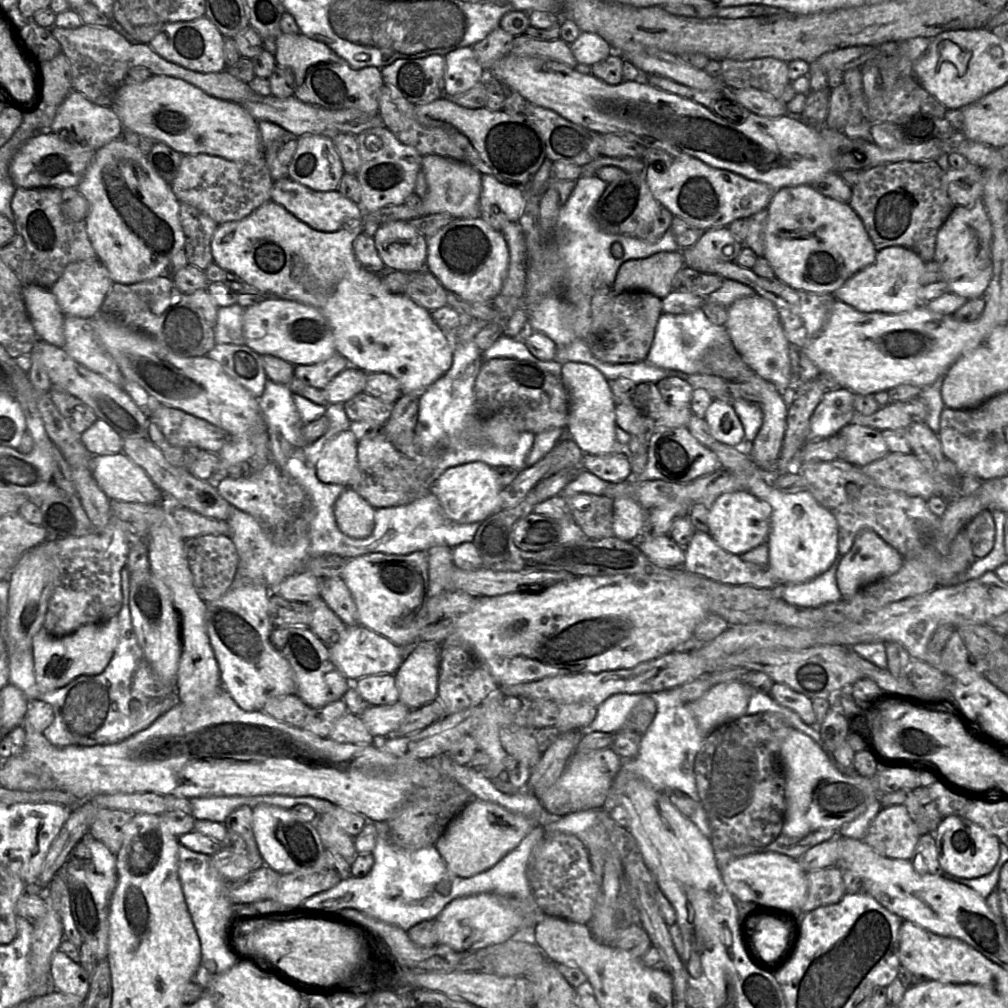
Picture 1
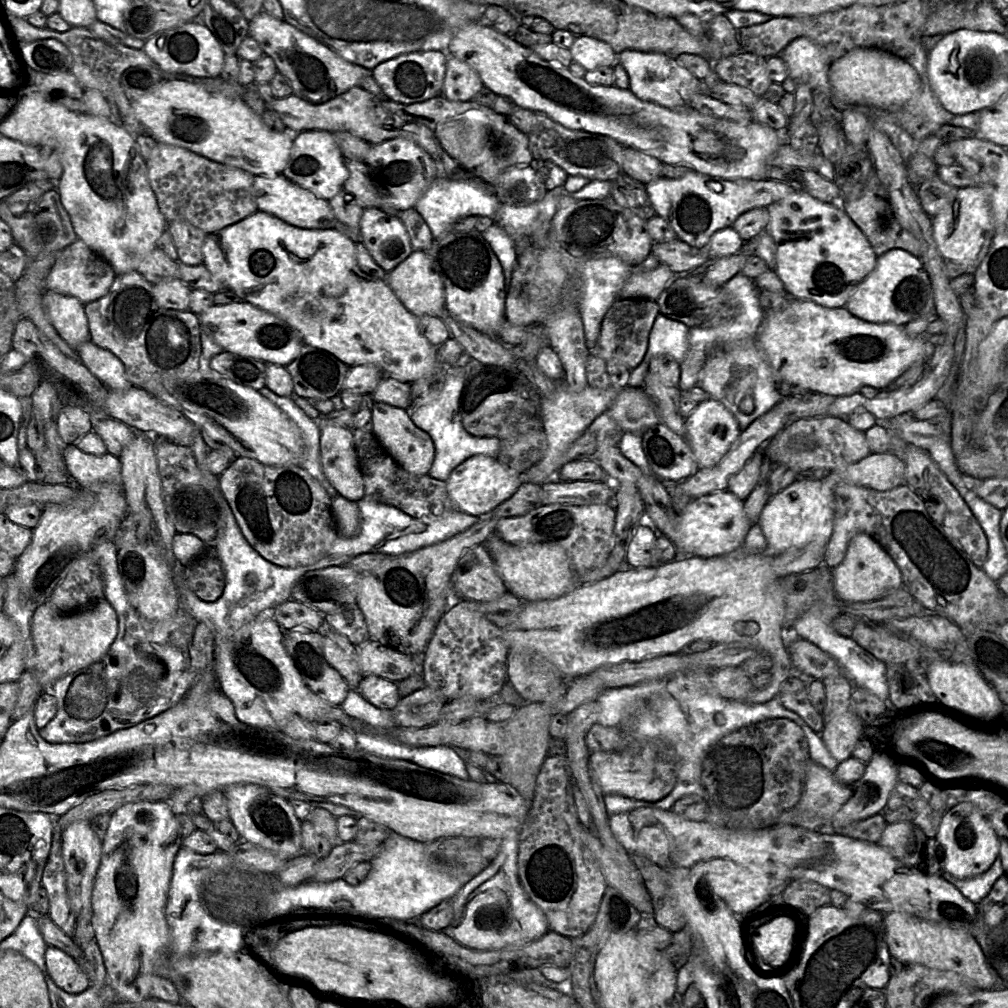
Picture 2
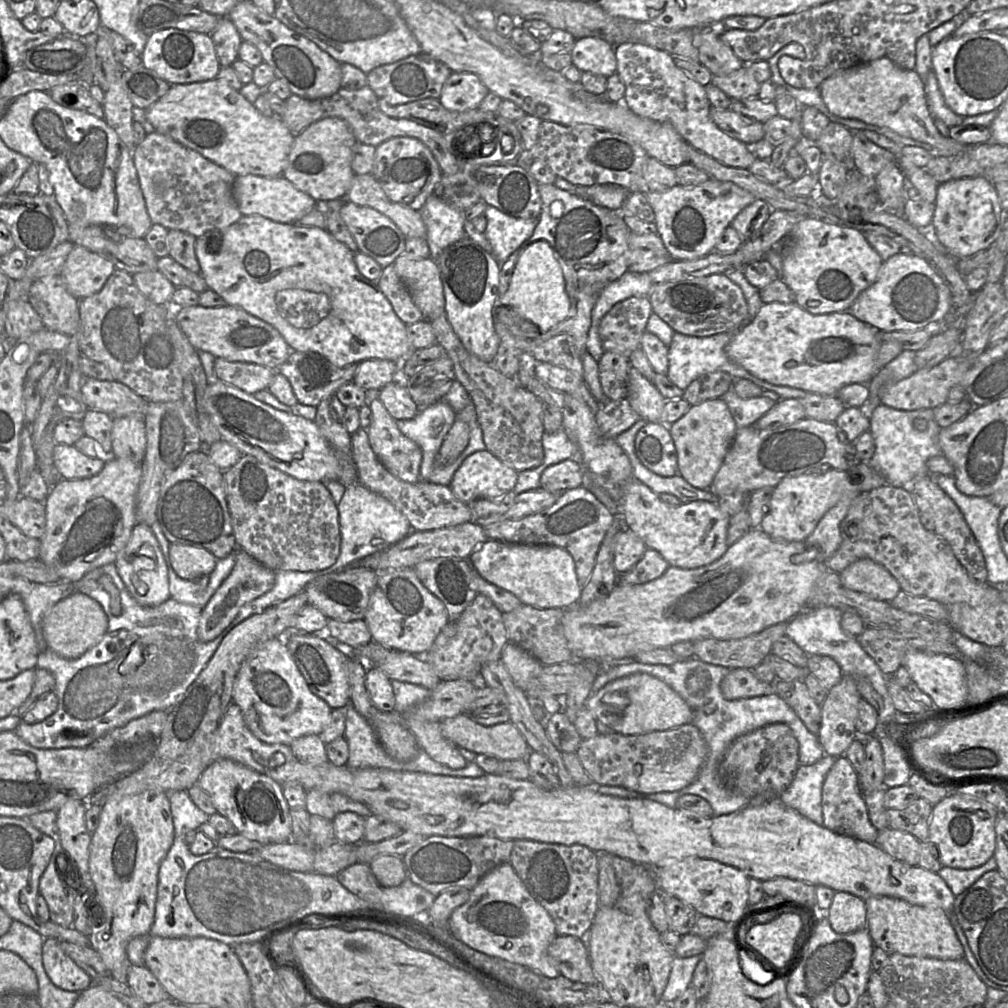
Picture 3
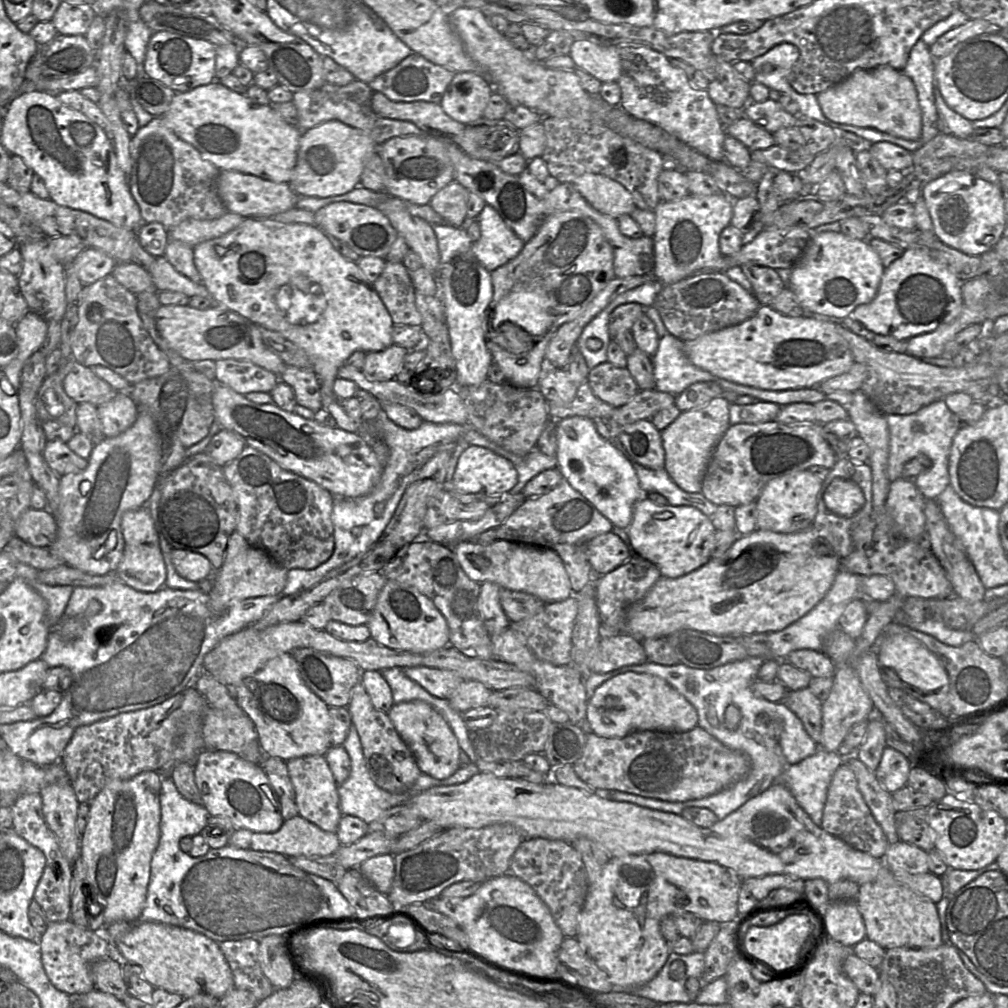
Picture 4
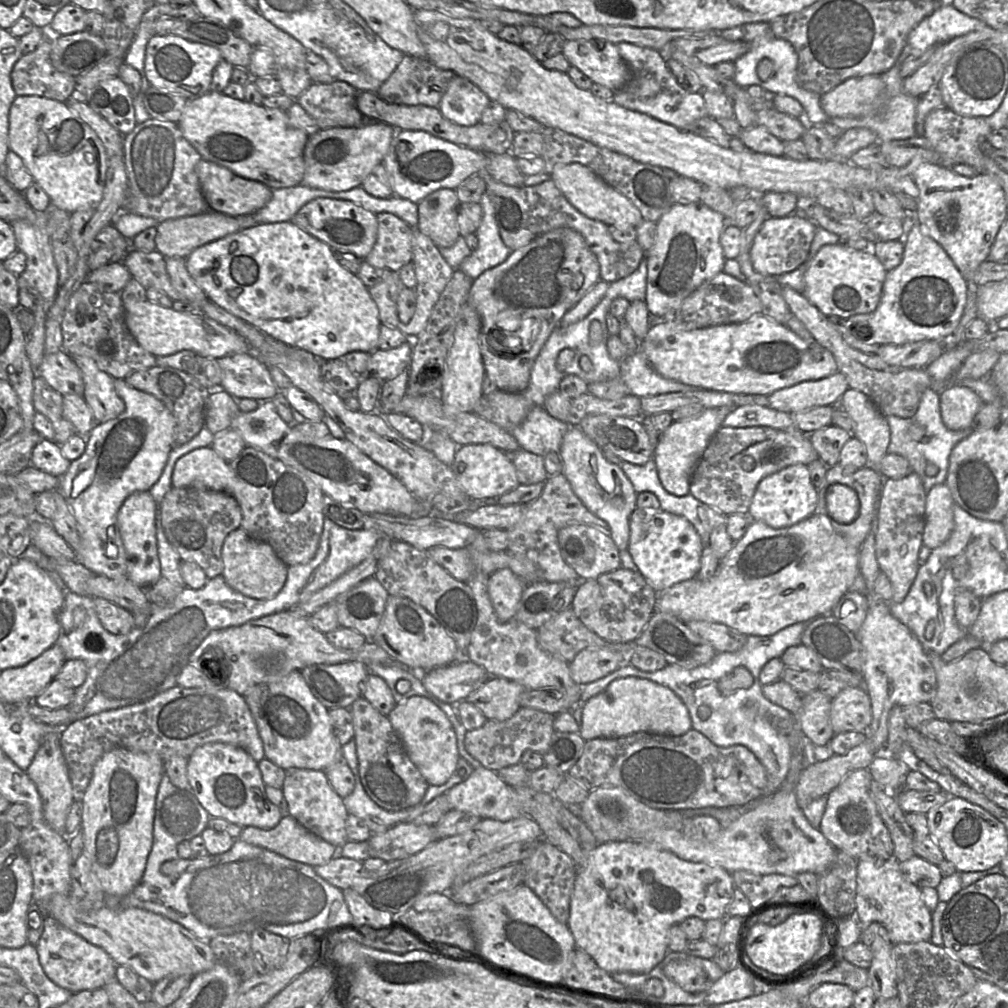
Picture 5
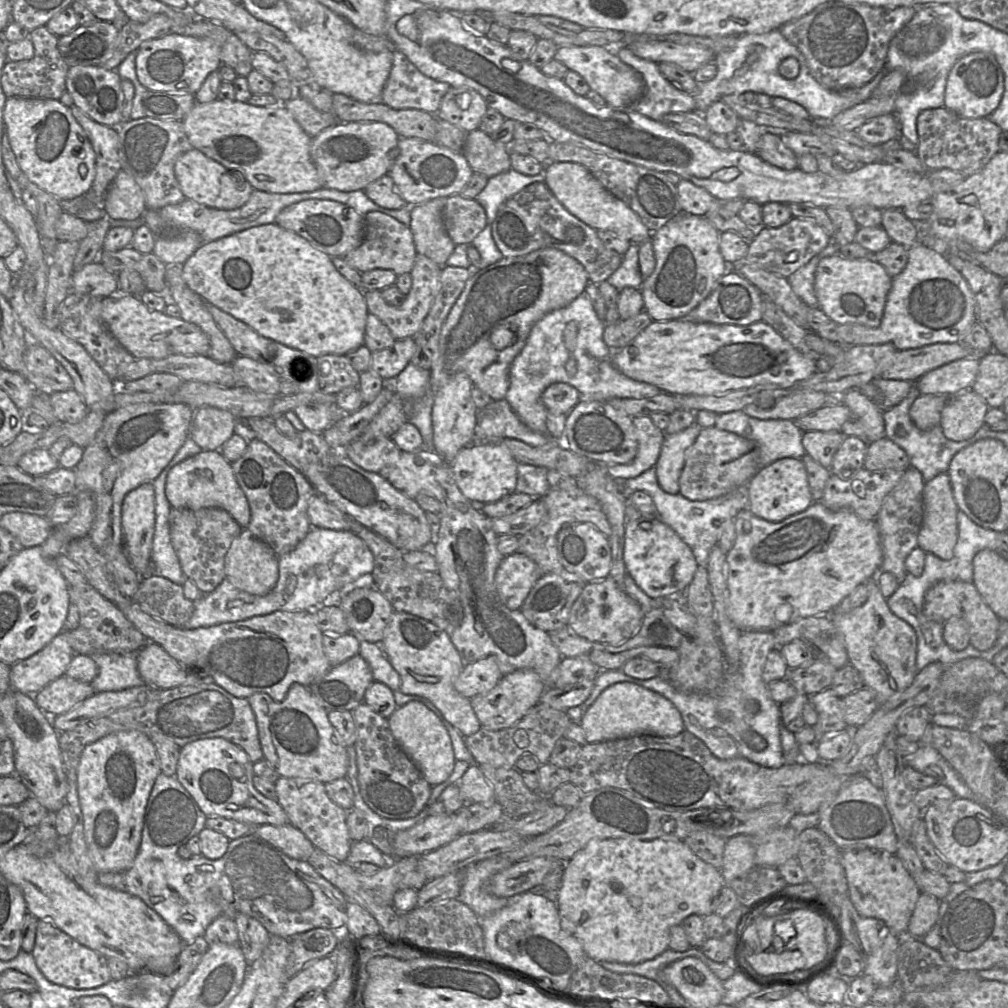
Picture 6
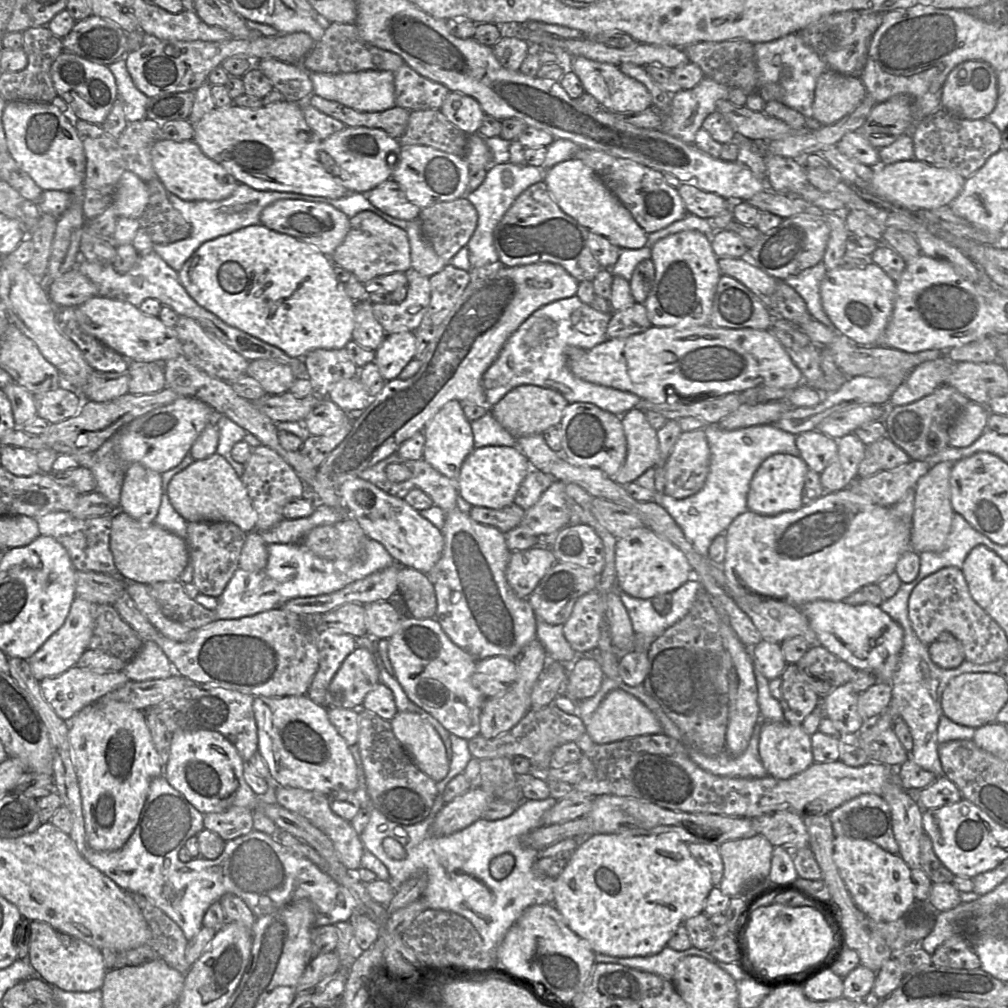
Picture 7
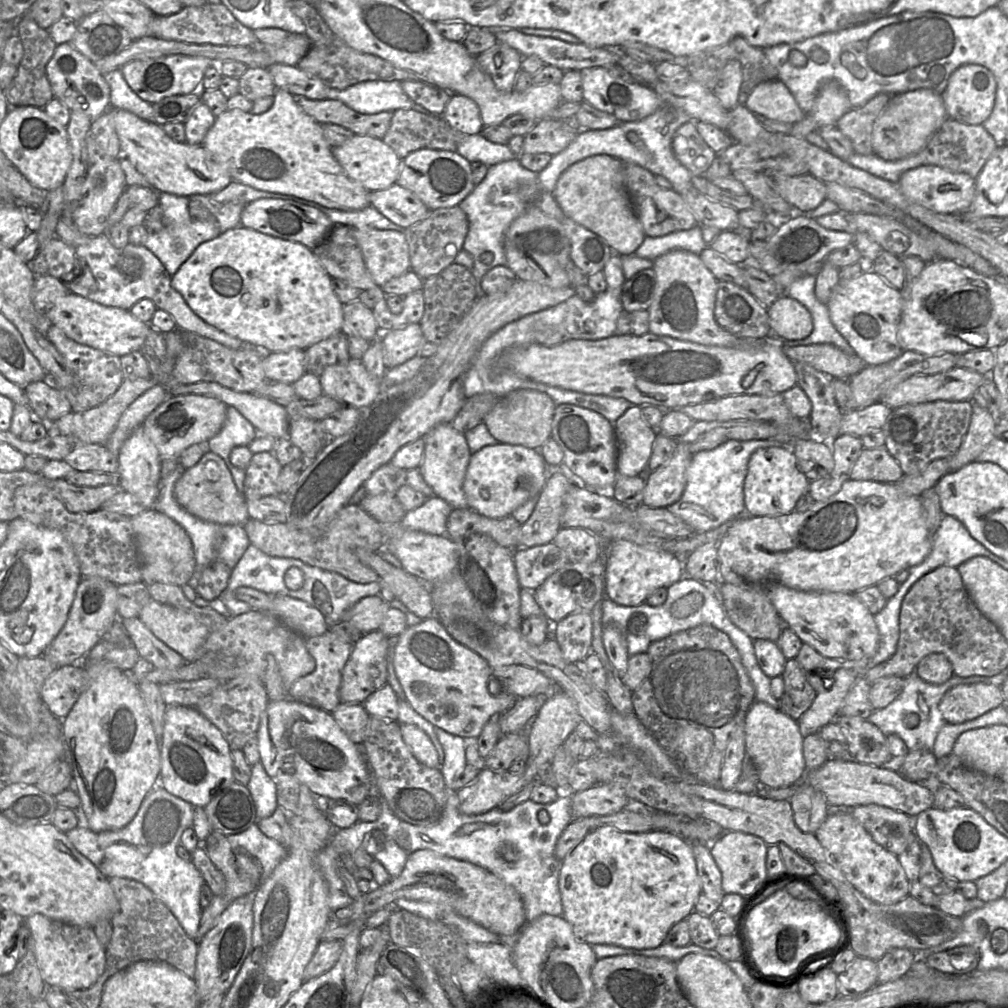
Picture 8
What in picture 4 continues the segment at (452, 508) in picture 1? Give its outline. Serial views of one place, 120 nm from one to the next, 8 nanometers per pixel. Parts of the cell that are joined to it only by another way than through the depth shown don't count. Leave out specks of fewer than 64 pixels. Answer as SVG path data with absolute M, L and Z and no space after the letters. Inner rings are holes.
M469 446L459 457L452 488L464 494L506 495L517 484L517 469L510 461L488 448Z

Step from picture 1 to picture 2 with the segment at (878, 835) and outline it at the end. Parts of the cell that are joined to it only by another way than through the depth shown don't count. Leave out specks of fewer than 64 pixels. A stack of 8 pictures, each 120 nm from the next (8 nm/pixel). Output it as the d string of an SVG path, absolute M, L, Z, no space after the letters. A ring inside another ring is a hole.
M896 822L886 824L878 844L905 865L918 867L926 839L924 832L912 823Z

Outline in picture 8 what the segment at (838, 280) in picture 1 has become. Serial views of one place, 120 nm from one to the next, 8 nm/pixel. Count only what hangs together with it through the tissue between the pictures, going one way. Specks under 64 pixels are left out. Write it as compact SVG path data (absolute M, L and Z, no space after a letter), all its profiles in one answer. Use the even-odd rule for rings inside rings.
M871 269L850 280L838 281L827 307L837 331L867 365L883 364L902 354L897 330L903 309L903 294Z

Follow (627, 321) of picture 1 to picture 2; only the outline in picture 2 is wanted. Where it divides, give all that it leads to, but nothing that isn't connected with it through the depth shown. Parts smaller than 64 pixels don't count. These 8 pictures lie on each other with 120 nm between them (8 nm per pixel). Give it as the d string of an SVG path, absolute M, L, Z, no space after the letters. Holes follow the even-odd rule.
M616 300L603 317L599 338L592 354L606 362L610 360L616 361L630 370L637 368L646 355L650 332L659 314L658 304L654 300Z

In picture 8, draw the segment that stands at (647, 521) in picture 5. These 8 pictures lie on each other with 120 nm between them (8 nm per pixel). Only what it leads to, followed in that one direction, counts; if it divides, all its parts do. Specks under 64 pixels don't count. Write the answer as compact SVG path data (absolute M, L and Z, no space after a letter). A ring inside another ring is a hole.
M627 540L607 544L604 555L605 597L622 606L638 606L657 588L668 588L684 577L683 558L656 547L640 546Z

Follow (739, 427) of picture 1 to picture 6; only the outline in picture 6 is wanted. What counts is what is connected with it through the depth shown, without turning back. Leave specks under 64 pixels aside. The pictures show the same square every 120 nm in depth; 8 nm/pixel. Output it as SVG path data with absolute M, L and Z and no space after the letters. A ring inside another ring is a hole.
M693 423L678 433L665 435L655 465L659 486L668 494L679 494L679 478L684 467L685 452L695 442L701 427Z

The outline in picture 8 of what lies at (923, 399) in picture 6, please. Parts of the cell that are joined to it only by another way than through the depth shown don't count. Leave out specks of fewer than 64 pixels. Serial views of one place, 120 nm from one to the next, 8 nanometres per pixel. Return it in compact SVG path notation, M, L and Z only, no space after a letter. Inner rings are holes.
M936 400L906 404L893 409L882 430L885 446L897 460L904 475L923 471L930 462L953 456L966 435L972 415L972 401Z

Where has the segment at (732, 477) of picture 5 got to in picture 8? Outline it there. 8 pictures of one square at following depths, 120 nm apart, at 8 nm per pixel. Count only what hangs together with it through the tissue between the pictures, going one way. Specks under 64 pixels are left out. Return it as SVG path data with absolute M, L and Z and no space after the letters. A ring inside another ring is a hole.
M677 440L672 456L645 480L641 504L666 508L678 501L686 486L686 469L691 457L689 443Z

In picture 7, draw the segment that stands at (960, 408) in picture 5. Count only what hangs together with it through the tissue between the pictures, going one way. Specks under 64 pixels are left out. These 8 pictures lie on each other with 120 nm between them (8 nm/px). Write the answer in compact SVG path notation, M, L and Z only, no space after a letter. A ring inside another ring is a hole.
M969 402L949 430L949 446L965 448L987 429L990 411L986 406Z

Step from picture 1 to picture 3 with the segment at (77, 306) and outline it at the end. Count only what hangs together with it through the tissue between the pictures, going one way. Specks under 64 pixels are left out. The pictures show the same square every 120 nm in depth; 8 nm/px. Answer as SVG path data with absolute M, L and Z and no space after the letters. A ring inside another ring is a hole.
M75 244L59 275L67 291L83 299L99 292L115 269L109 259Z

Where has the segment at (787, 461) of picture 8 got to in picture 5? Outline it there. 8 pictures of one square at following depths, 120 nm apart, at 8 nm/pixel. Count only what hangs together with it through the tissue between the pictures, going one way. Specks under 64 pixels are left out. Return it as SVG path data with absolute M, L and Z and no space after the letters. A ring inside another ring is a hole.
M806 465L788 466L763 478L758 484L749 506L752 521L763 522L774 529L793 526L816 513L818 489L812 484Z

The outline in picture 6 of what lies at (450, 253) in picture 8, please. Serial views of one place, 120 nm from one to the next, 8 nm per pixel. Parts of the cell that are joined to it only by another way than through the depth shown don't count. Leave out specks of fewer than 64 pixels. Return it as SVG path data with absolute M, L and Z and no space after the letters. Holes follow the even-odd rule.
M460 194L452 195L446 199L443 209L443 223L445 230L455 246L469 245L486 226L486 212L475 199L466 199Z

